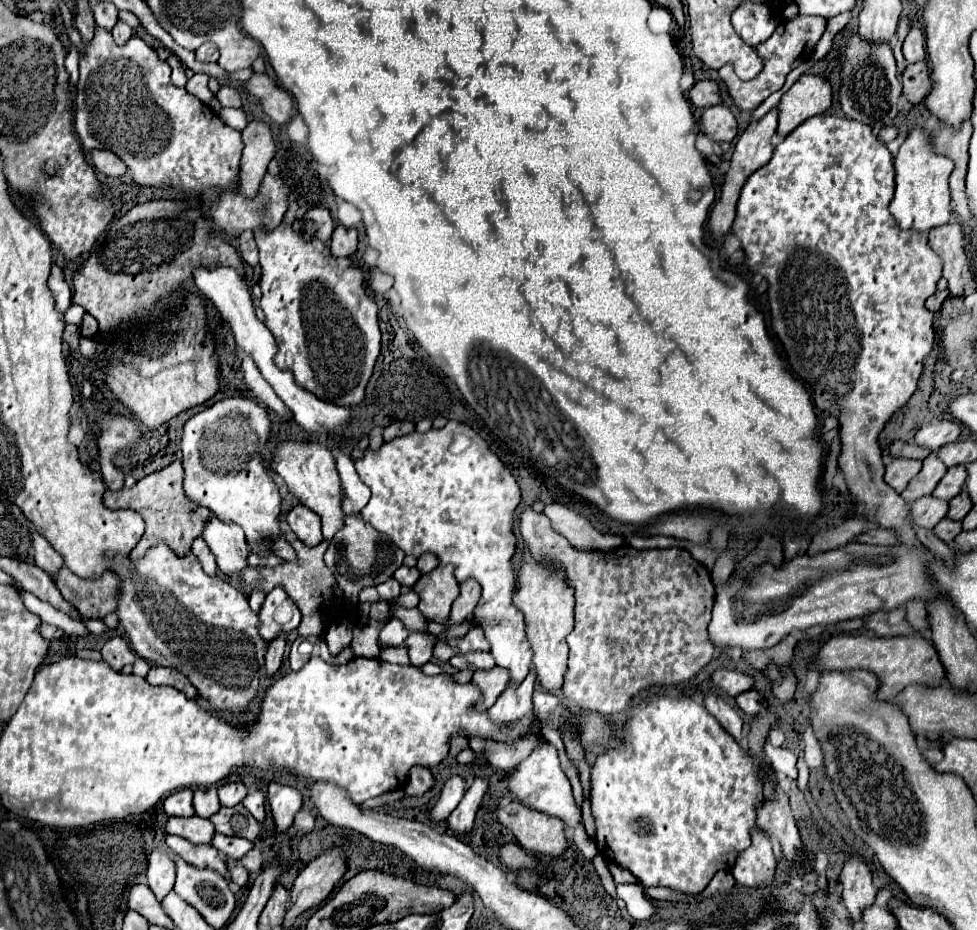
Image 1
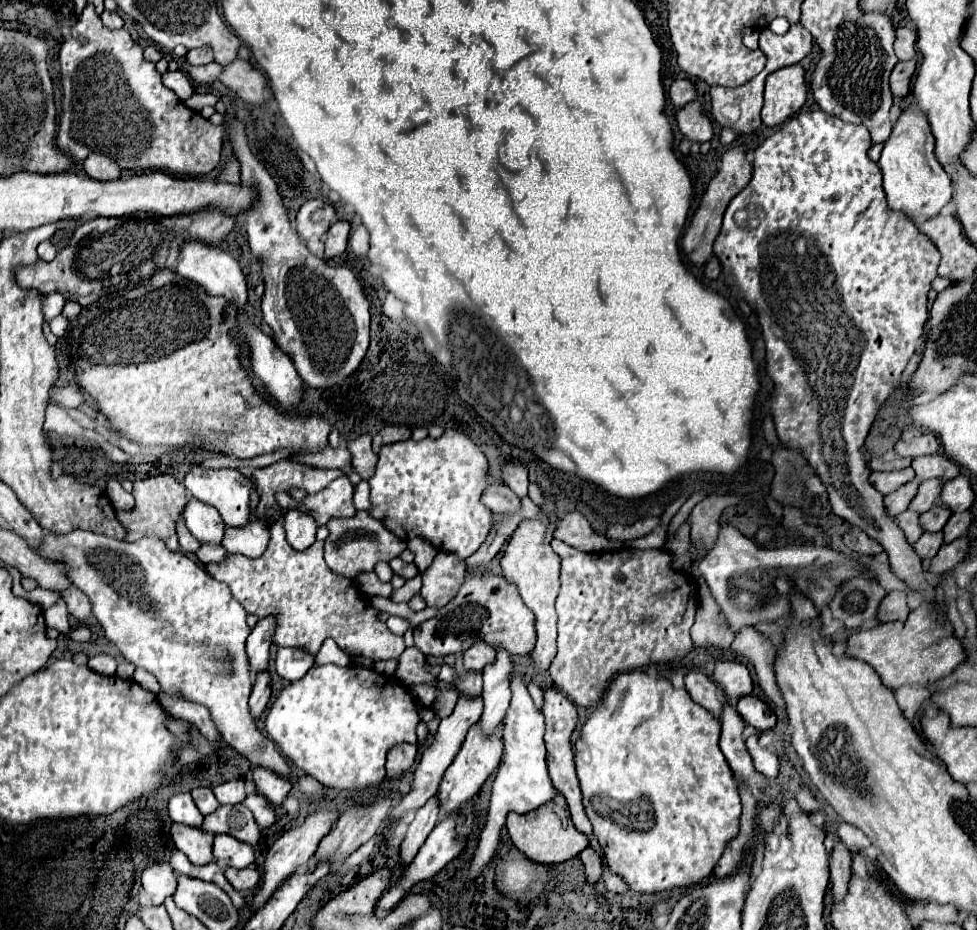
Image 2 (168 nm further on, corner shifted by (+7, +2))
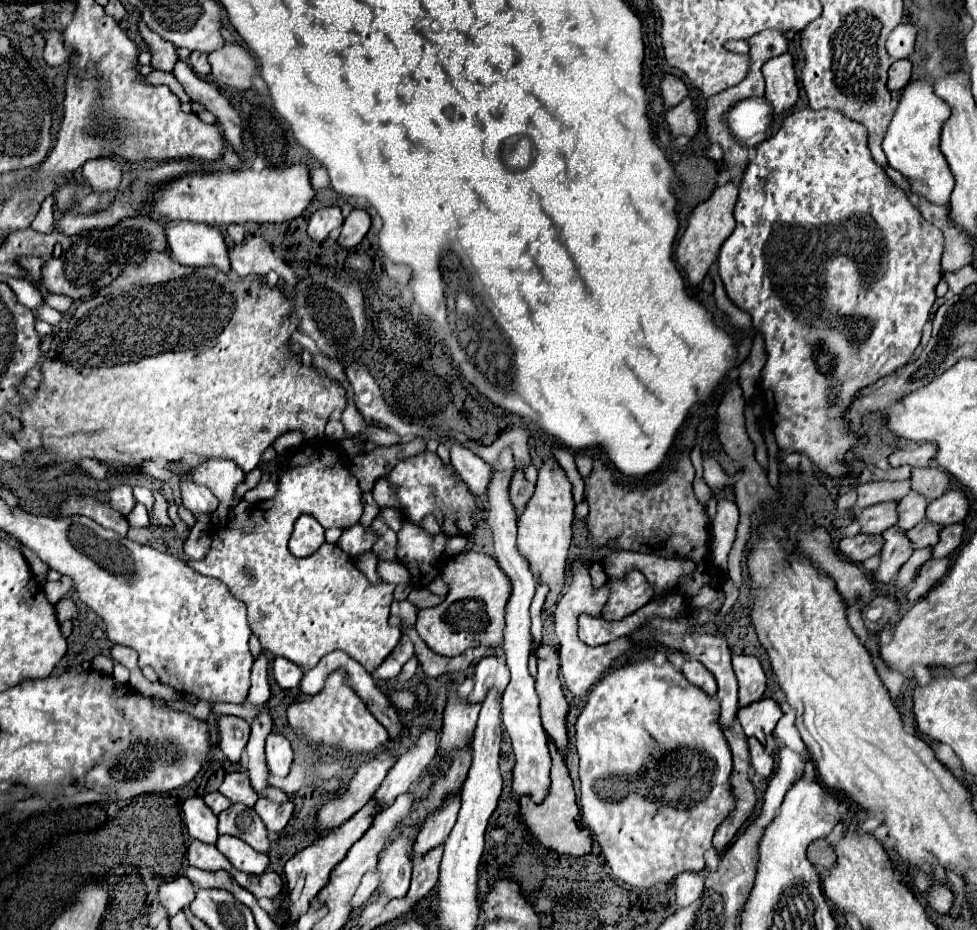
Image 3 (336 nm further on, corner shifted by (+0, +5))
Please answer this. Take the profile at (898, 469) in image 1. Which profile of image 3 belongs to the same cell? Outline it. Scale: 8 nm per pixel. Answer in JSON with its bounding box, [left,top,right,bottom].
[858,478,912,508]

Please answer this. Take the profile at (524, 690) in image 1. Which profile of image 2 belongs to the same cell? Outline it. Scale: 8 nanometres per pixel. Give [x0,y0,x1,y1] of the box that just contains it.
[437,725,503,817]

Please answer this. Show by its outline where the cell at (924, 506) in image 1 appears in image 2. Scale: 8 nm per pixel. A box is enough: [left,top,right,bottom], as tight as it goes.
[895,511,923,545]

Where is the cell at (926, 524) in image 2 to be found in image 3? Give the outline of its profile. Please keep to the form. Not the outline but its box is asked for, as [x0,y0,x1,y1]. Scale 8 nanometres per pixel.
[908,520,942,548]

